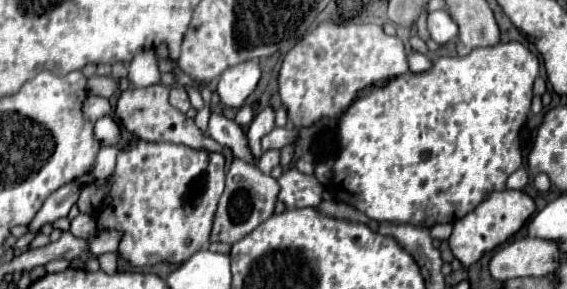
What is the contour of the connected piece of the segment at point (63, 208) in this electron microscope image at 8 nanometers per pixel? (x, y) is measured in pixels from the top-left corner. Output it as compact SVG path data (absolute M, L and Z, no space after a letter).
M71 181L71 183L63 185L63 187L59 187L57 191L53 191L47 197L47 201L43 203L41 211L27 225L29 233L37 233L45 223L55 223L57 219L67 217L69 209L75 205L75 201L79 197L79 191L81 191L81 185L75 183L75 181Z

